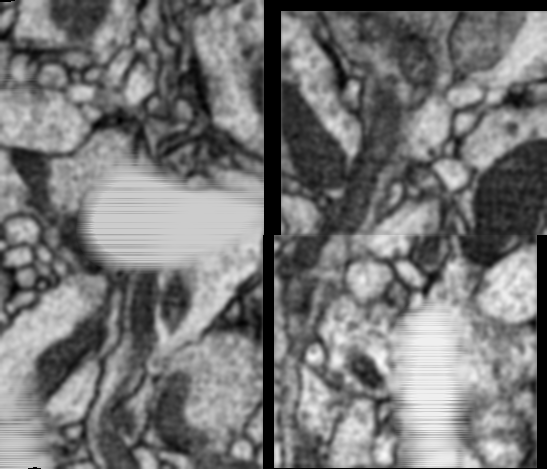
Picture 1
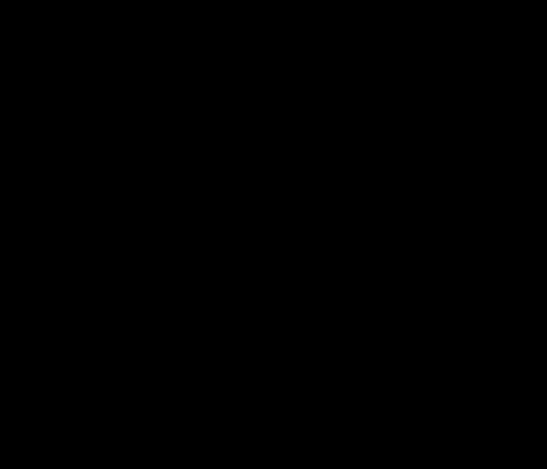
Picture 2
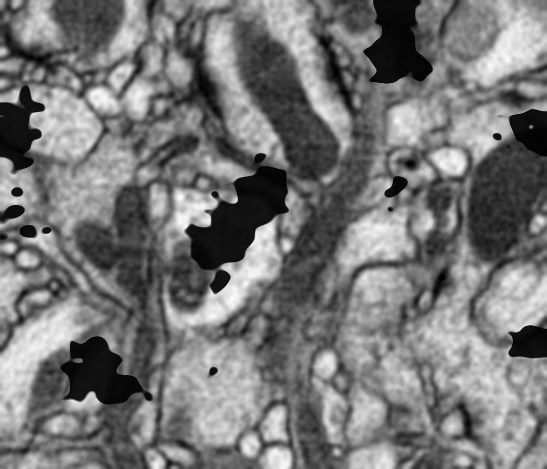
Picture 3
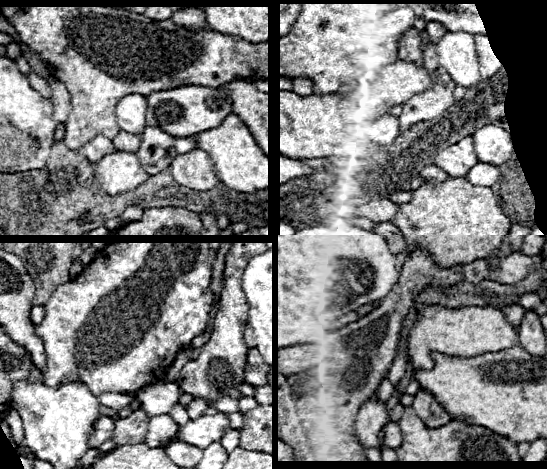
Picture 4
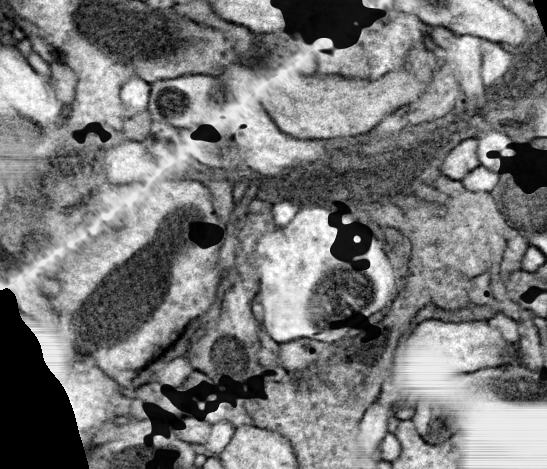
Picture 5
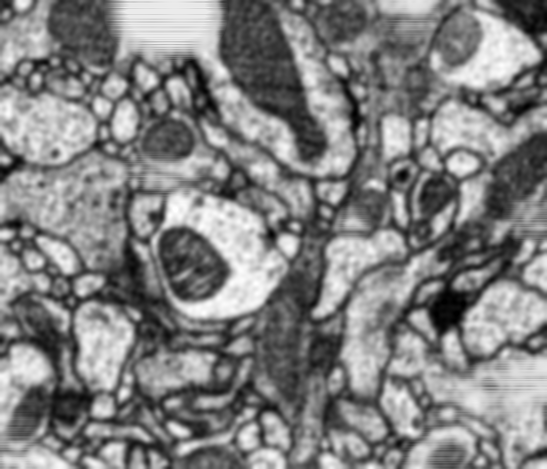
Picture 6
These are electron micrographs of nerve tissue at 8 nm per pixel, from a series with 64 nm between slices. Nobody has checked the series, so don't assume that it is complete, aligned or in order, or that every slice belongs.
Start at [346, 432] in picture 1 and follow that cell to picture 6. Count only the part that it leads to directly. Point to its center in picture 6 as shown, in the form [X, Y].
[379, 302]

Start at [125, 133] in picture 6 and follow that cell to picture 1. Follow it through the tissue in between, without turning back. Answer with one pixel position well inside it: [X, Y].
[141, 85]

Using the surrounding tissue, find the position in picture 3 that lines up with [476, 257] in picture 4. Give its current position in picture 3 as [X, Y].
[163, 403]

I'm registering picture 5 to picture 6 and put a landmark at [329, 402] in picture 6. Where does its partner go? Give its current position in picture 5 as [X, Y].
[417, 118]

